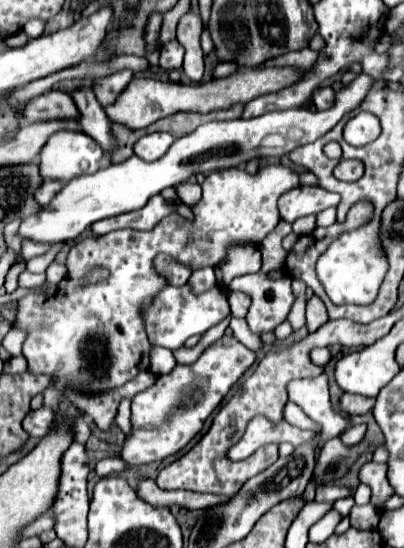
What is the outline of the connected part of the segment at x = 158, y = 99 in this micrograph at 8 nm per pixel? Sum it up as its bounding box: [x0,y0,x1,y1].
[106,66,304,130]

